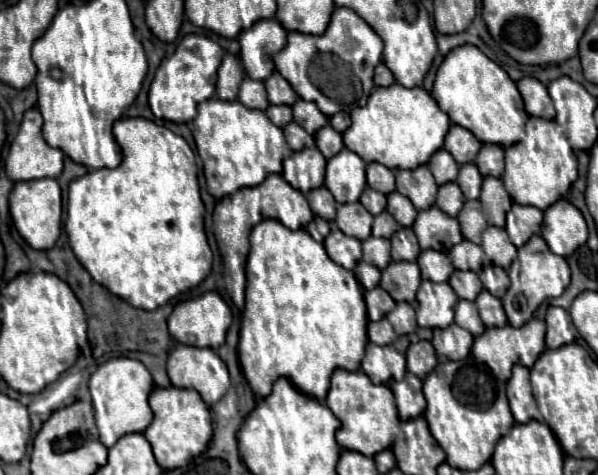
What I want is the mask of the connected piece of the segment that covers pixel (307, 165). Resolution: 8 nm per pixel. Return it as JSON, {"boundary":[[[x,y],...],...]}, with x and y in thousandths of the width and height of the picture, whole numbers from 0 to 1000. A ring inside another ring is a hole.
{"boundary":[[[510,312],[510,320],[493,320],[473,341],[473,375],[503,404],[540,392],[543,375],[543,333],[530,312]]]}

